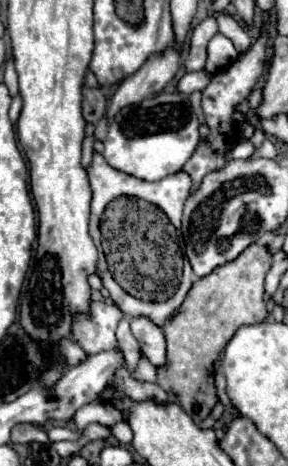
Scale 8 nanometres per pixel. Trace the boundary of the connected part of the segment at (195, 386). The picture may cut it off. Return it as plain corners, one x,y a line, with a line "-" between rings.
251,245
237,259
219,265
209,277
199,279
187,293
181,307
165,321
163,335
167,341
167,363
157,367
157,383
173,393
185,413
199,425
219,401
213,385
213,361
225,349
241,325
255,325
267,319
263,301
263,283
271,267
267,247

